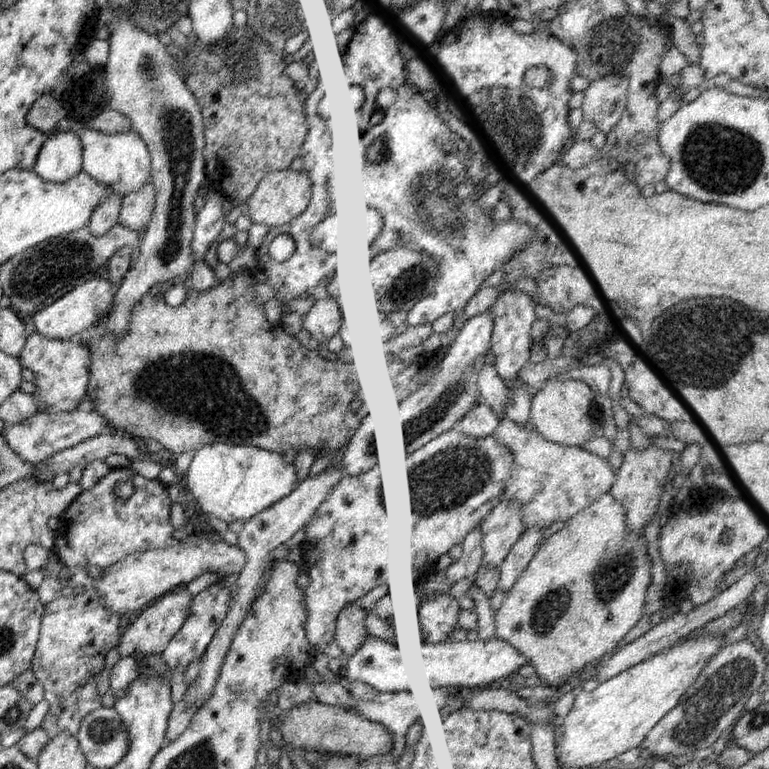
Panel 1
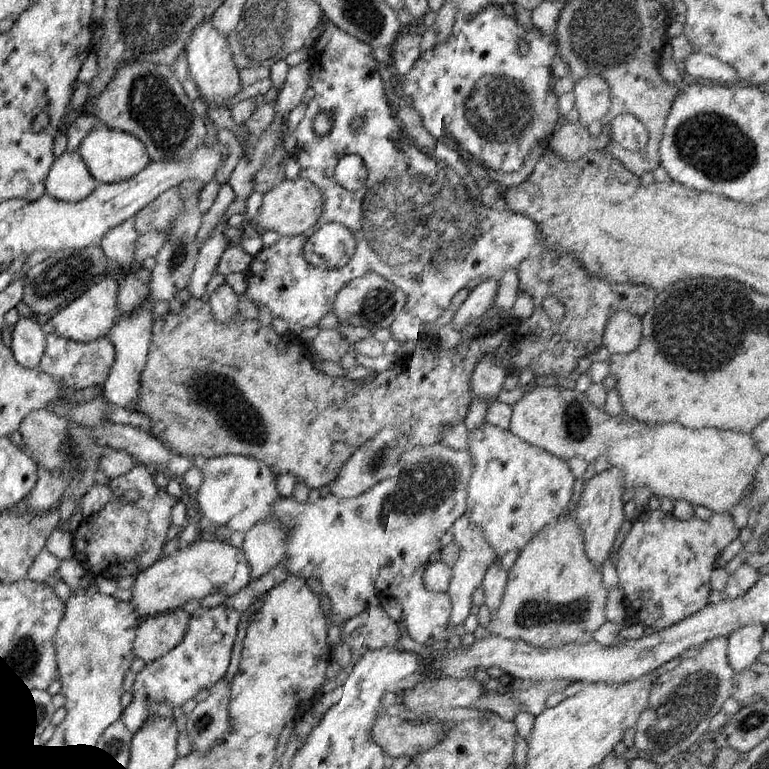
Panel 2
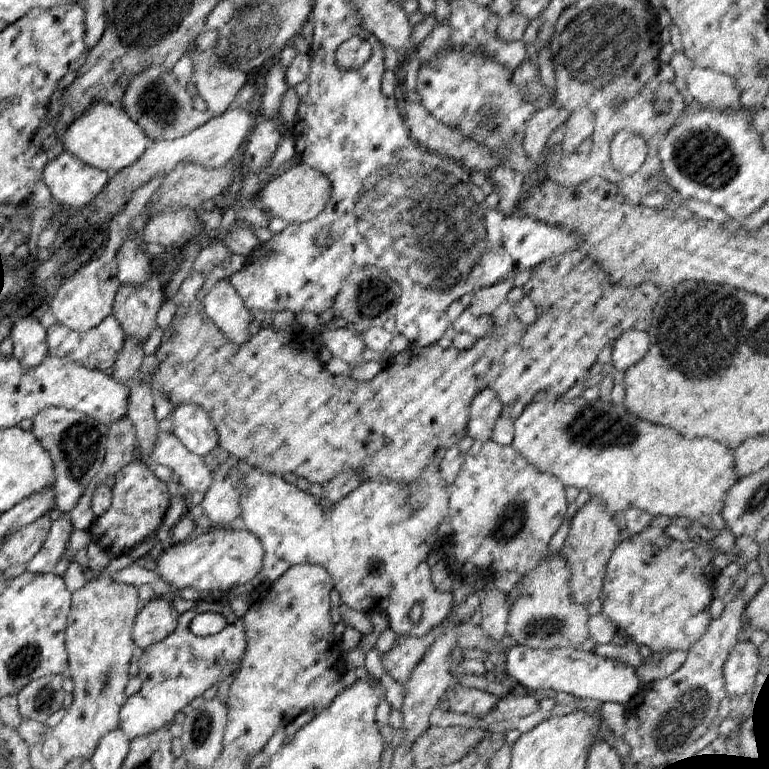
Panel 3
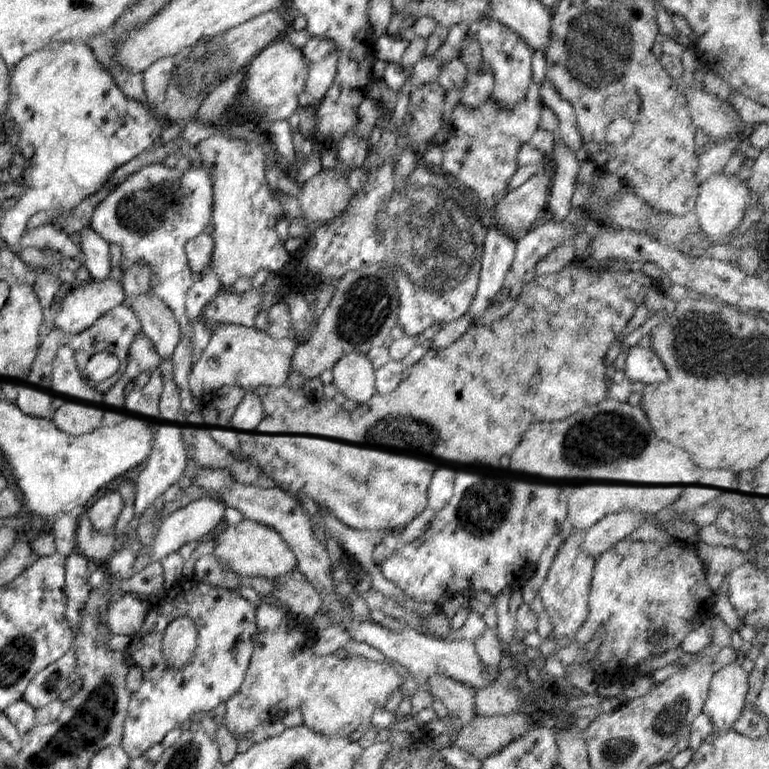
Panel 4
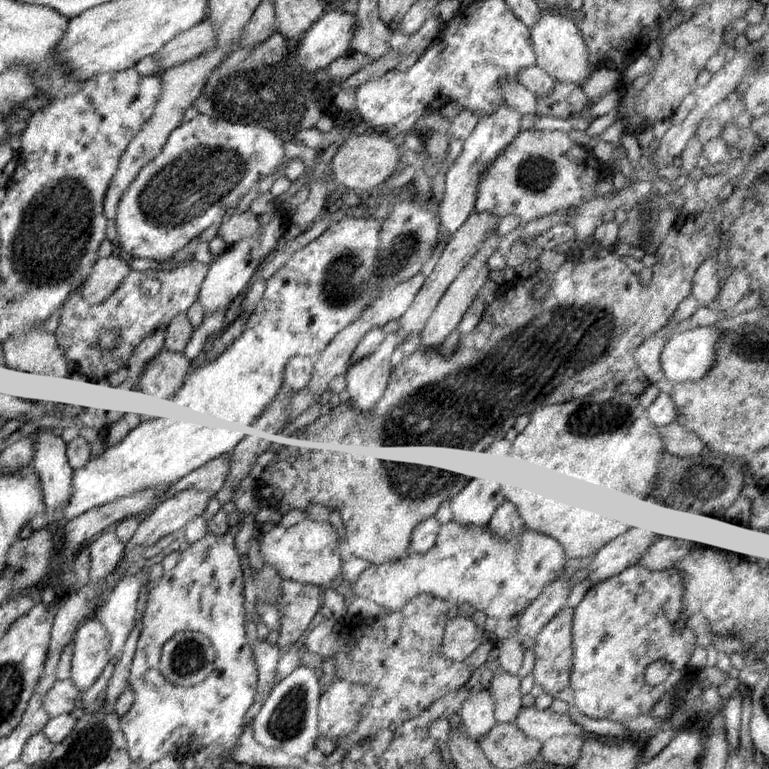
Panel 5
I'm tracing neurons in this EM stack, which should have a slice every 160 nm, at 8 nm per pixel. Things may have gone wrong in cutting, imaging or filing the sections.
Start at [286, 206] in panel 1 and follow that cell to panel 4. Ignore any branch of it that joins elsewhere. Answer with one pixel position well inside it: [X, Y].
[324, 199]

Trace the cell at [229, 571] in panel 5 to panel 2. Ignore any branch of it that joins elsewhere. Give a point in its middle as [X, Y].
[203, 659]

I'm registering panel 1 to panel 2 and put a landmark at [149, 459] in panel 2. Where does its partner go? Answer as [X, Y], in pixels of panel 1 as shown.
[142, 448]

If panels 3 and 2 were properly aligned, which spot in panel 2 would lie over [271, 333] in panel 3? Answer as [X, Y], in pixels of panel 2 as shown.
[269, 343]

